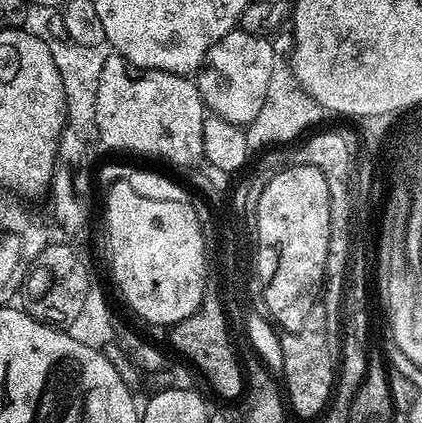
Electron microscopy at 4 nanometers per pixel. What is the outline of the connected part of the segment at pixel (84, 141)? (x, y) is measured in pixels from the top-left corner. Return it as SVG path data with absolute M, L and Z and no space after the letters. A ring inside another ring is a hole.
M54 39L50 43L52 57L56 69L59 70L60 81L66 88L66 119L71 121L61 133L60 142L56 146L55 162L52 164L52 178L49 194L51 194L51 210L57 228L54 226L54 237L63 244L74 246L89 234L89 218L91 216L91 174L89 168L97 156L98 145L89 143L85 133L79 132L73 120L93 120L95 98L98 92L99 74L105 64L106 53L101 50L86 50L64 39ZM65 43L65 44L64 44ZM97 147L97 148L96 148Z

